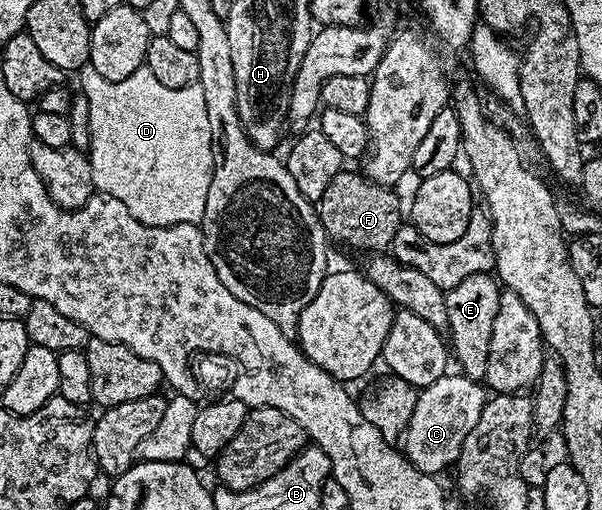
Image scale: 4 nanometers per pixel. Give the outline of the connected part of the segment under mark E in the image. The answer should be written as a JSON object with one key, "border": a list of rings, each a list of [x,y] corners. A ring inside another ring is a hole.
{"border":[[[490,273],[468,275],[468,279],[456,283],[456,287],[445,290],[448,307],[448,345],[452,357],[458,360],[457,368],[462,376],[485,382],[488,371],[488,343],[492,343],[492,322],[496,311],[500,311],[500,295],[503,290]],[[450,333],[450,337],[449,337]]]}

